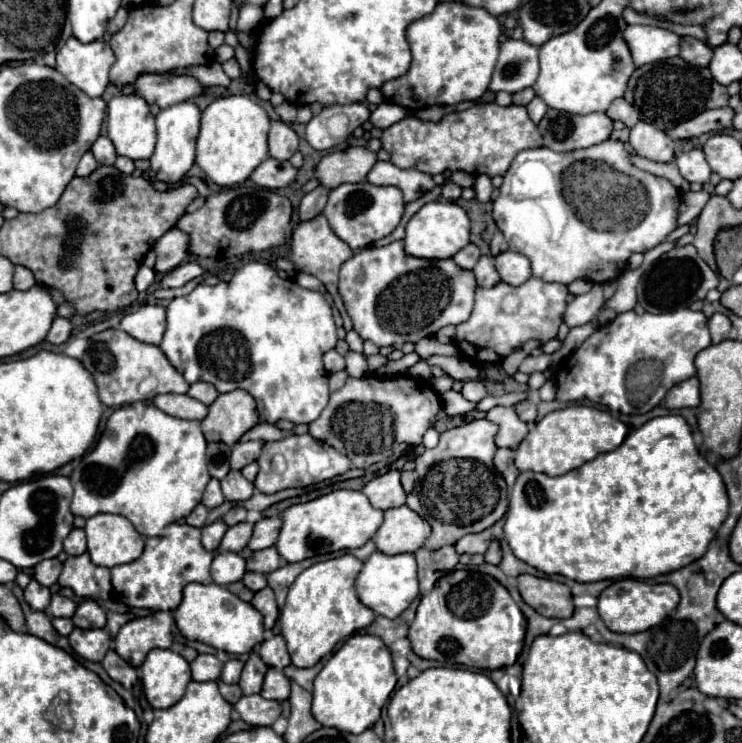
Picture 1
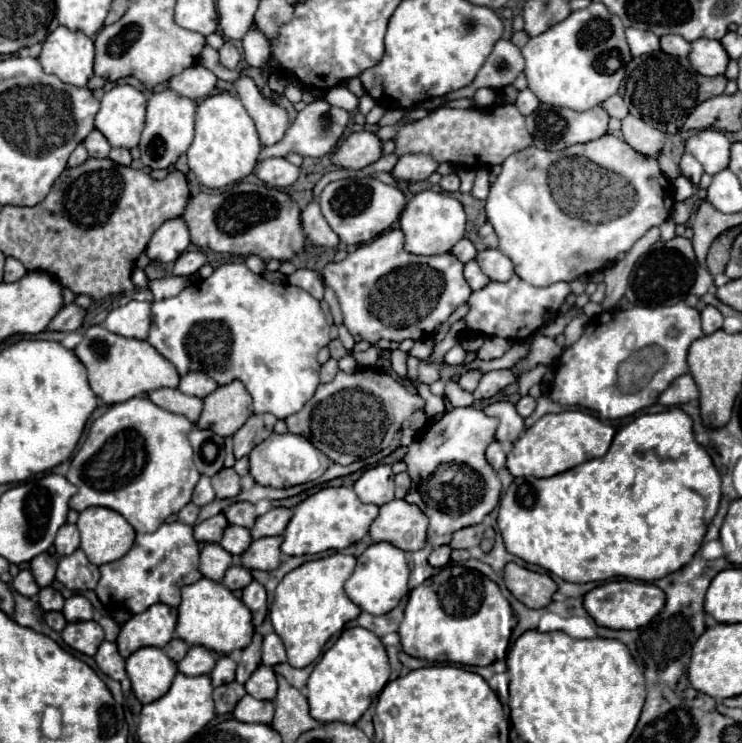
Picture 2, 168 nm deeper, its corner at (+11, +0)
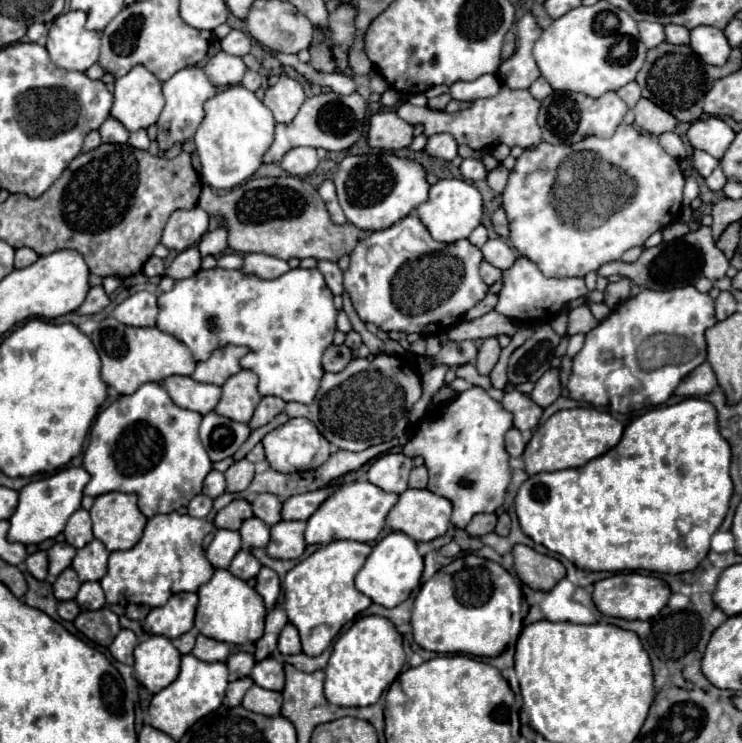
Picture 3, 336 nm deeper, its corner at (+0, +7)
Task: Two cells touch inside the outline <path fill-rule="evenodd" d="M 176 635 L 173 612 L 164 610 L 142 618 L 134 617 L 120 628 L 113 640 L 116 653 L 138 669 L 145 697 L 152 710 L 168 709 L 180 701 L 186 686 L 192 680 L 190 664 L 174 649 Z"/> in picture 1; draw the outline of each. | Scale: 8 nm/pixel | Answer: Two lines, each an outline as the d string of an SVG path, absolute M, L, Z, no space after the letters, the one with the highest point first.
M155 611L124 624L113 640L113 647L120 657L138 669L152 649L174 649L176 635L173 612Z
M152 649L138 672L152 710L168 709L180 701L192 680L190 664L176 649Z

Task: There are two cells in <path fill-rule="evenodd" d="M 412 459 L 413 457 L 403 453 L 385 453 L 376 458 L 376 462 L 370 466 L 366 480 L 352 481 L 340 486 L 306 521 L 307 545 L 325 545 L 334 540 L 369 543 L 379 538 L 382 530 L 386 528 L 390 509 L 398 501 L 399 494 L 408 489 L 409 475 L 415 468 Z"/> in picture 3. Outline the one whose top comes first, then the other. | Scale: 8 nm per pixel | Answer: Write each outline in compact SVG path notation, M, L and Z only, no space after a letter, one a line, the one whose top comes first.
M385 453L370 466L367 479L385 492L403 494L408 489L410 472L415 468L412 459L403 453Z
M352 481L333 492L320 508L306 521L305 542L307 545L325 545L334 540L355 540L369 543L379 538L386 528L386 518L390 509L398 501L399 495L385 492L369 482Z

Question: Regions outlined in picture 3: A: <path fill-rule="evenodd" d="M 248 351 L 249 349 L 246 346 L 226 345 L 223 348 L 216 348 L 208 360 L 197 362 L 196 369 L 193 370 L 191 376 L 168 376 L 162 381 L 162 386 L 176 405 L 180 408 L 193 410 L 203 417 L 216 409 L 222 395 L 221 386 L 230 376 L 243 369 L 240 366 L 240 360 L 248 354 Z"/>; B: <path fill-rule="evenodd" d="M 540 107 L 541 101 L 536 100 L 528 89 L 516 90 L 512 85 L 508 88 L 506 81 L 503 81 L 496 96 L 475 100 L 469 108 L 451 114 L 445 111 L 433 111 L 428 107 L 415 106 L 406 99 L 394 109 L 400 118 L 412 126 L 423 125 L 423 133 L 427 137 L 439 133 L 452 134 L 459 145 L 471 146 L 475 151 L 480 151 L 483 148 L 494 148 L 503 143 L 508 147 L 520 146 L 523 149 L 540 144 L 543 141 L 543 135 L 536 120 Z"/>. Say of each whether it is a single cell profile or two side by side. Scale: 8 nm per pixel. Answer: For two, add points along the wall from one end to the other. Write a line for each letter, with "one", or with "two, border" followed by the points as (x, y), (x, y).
A: two, border (190, 377), (197, 381), (215, 383), (220, 387)
B: one

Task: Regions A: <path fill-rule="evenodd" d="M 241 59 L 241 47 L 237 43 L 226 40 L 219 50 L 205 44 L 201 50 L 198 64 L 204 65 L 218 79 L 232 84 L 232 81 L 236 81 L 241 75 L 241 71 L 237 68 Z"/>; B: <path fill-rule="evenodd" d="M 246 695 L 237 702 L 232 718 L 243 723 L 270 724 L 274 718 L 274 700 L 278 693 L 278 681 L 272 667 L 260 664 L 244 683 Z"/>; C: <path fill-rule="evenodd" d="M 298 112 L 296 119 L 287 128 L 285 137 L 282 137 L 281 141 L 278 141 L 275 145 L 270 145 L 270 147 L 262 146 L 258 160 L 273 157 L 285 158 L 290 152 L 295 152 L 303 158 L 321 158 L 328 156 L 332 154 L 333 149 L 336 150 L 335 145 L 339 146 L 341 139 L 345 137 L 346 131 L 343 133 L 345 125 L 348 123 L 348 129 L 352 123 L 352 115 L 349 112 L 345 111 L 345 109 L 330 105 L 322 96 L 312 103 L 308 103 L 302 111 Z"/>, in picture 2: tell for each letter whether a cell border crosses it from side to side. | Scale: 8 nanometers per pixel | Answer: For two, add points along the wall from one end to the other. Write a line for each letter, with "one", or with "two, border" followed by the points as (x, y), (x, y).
A: two, border (218, 50), (218, 60), (227, 68), (237, 70)
B: two, border (246, 694), (251, 694), (259, 699), (273, 701)
C: one

